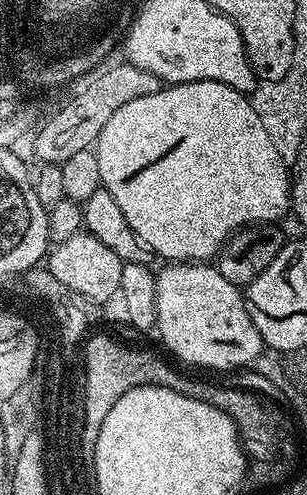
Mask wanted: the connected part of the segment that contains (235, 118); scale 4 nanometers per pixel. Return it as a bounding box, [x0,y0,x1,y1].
[94,81,290,263]

